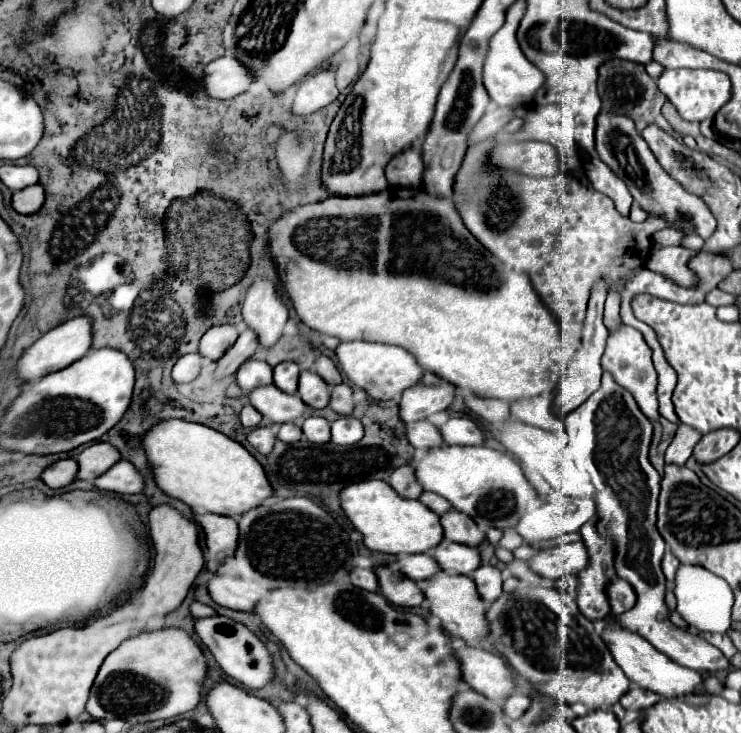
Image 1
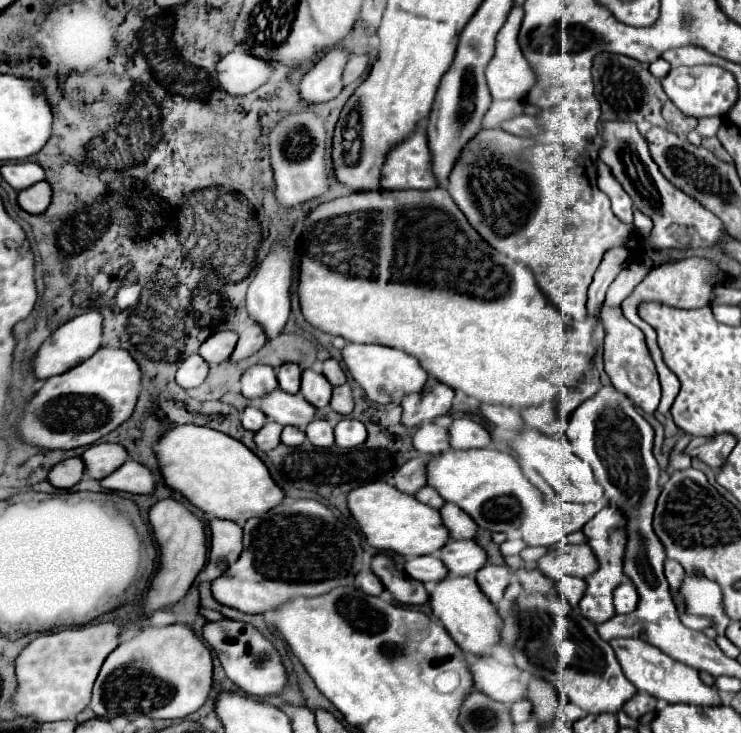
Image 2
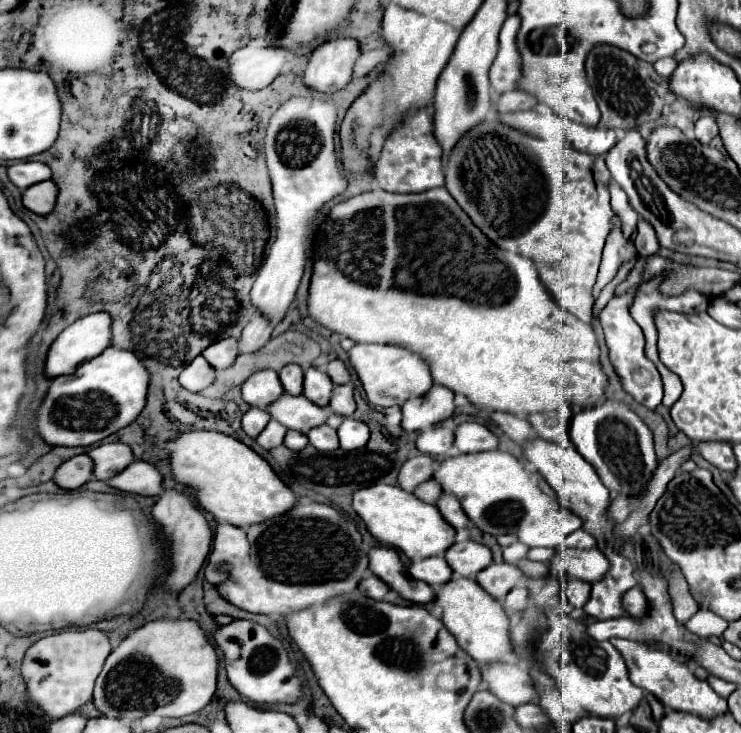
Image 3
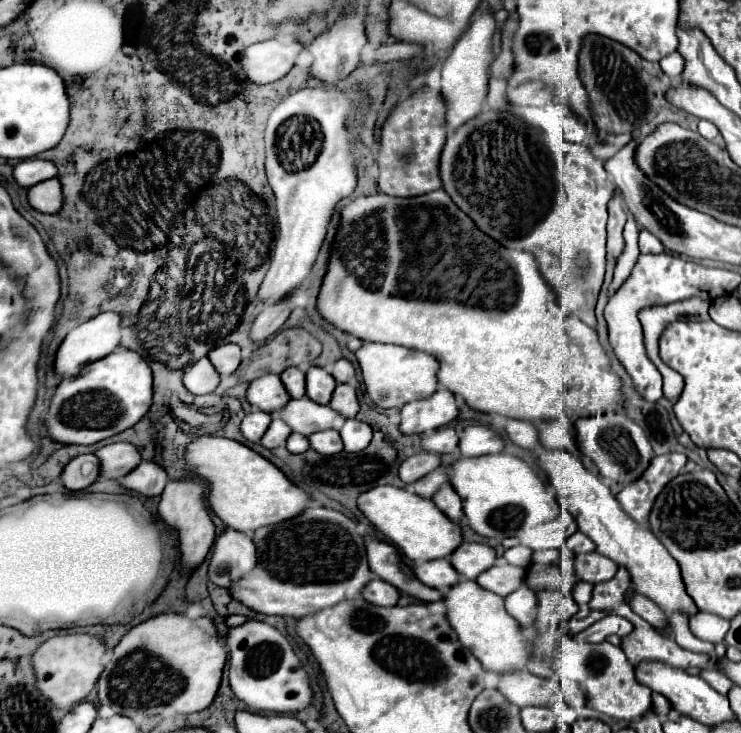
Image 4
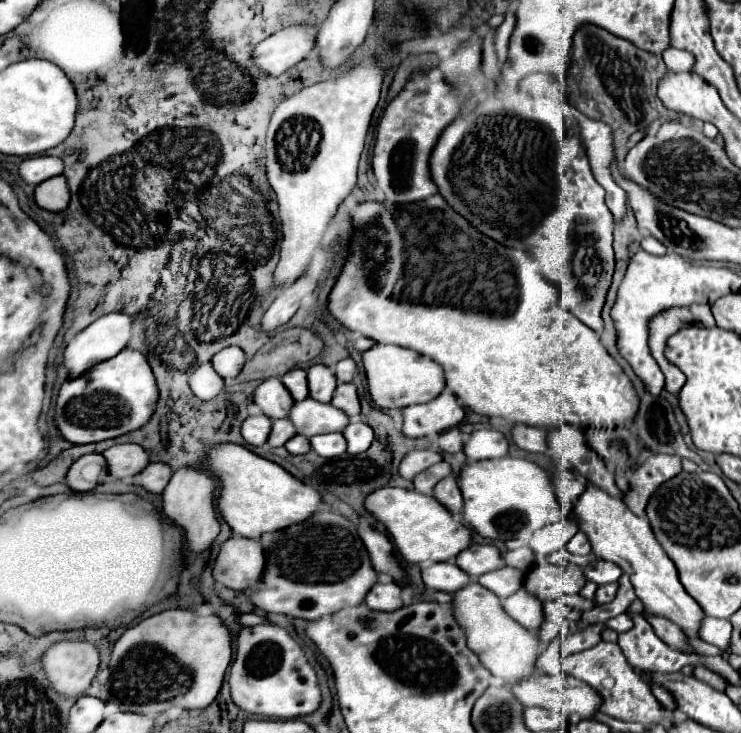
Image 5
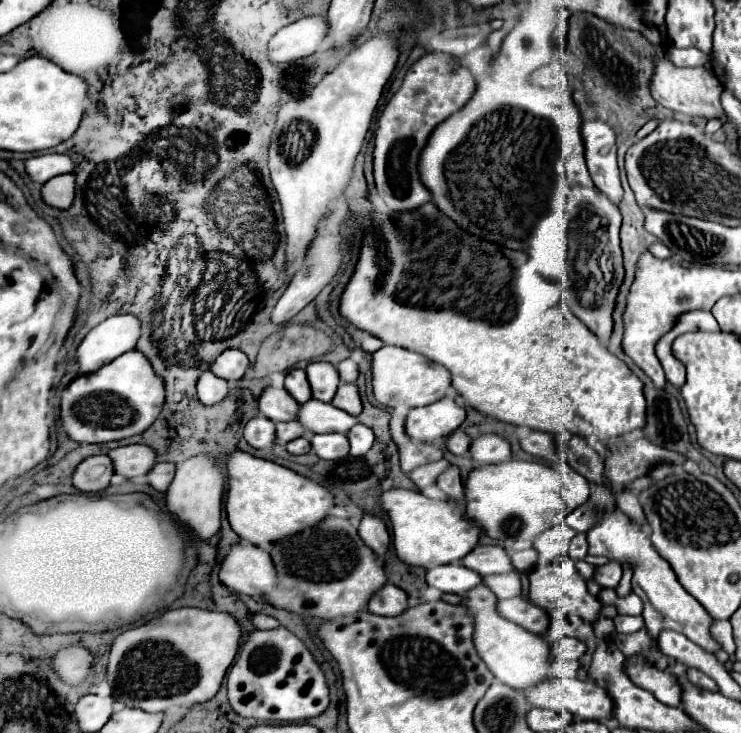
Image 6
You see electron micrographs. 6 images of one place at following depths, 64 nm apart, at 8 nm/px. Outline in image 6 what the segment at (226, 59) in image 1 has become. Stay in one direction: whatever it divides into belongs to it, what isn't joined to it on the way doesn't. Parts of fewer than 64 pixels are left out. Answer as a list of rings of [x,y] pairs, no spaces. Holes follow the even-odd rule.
[[[316,16],[288,24],[282,30],[278,30],[268,42],[268,60],[278,66],[310,56],[320,48],[326,32],[328,32],[326,20]]]

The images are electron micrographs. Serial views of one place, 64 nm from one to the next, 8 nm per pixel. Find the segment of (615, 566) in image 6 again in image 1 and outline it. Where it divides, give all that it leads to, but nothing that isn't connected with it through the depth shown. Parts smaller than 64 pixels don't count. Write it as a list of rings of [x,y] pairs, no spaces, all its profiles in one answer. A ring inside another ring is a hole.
[[[570,542],[560,544],[556,548],[544,548],[538,550],[530,560],[528,566],[532,572],[536,572],[542,578],[558,580],[564,574],[578,574],[588,564],[586,546],[582,542]]]

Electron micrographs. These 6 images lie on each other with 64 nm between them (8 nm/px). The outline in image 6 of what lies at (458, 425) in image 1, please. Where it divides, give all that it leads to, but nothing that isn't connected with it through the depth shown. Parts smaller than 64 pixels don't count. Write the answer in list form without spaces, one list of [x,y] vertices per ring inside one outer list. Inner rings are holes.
[[[480,434],[478,438],[472,440],[468,452],[478,466],[498,464],[512,458],[510,444],[498,434]]]

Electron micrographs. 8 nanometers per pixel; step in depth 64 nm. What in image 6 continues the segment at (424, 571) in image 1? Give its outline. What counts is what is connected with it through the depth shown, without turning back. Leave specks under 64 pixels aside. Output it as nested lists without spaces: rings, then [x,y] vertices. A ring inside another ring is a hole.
[[[438,564],[438,566],[417,566],[426,570],[428,586],[438,588],[440,592],[464,594],[466,590],[480,584],[480,576],[458,564]]]

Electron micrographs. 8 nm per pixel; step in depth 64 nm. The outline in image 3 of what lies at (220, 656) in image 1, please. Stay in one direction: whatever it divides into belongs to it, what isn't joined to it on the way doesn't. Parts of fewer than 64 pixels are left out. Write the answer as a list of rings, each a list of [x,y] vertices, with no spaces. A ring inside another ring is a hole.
[[[232,620],[230,624],[218,626],[212,634],[216,646],[224,652],[224,666],[230,684],[250,702],[258,706],[266,704],[294,704],[300,698],[300,680],[294,674],[286,650],[264,626],[250,620]]]

